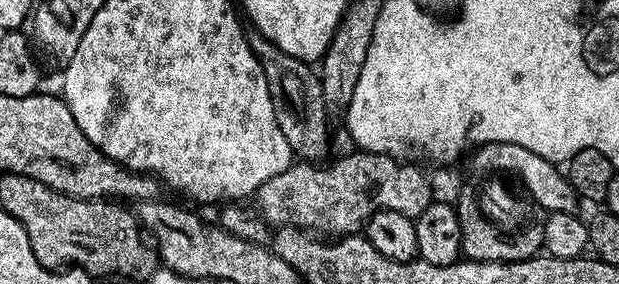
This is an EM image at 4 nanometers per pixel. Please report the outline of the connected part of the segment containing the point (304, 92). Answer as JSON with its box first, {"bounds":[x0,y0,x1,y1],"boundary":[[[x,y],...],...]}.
{"bounds":[250,33,331,161],"boundary":[[[258,33],[250,36],[251,48],[265,73],[265,81],[269,85],[269,97],[273,101],[273,117],[277,117],[277,125],[285,141],[289,141],[289,149],[292,156],[299,161],[323,161],[328,158],[327,150],[331,147],[331,127],[329,116],[323,104],[323,80],[317,74],[316,68],[310,63],[303,62],[297,57],[289,57],[285,49],[277,49],[273,41],[269,41],[264,35]]]}

